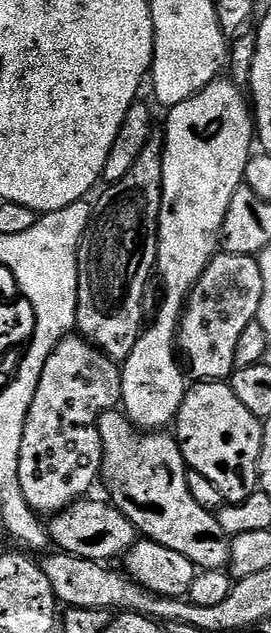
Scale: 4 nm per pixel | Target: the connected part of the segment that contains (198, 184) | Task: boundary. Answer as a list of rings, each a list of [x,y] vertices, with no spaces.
[[[232,80],[211,82],[191,99],[172,106],[168,113],[163,130],[163,195],[157,220],[155,266],[165,294],[160,294],[157,318],[150,325],[148,322],[131,355],[121,365],[123,412],[142,431],[161,431],[172,426],[183,403],[187,380],[177,350],[181,314],[190,291],[218,252],[231,195],[242,188],[247,163],[255,149],[255,117],[246,94]]]

